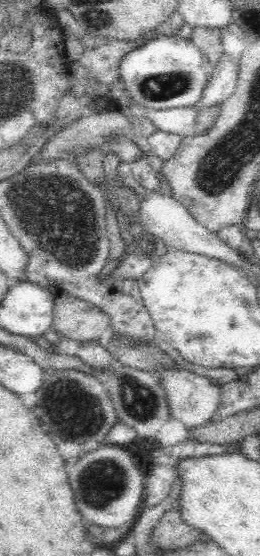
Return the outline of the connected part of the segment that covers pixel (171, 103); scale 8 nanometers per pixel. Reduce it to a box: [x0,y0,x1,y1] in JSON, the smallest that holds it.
[120,32,214,109]

